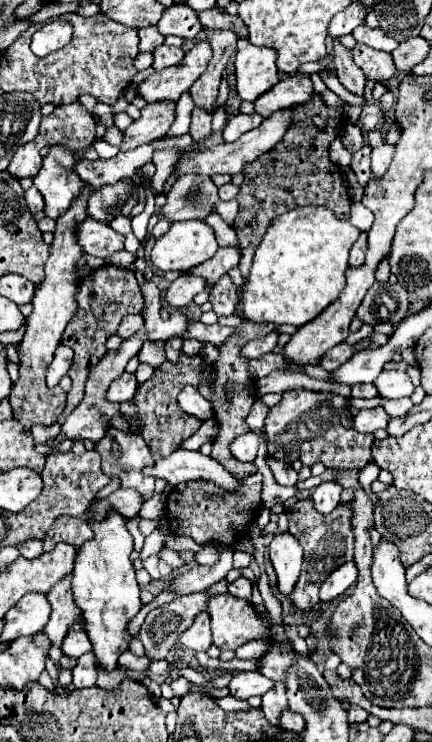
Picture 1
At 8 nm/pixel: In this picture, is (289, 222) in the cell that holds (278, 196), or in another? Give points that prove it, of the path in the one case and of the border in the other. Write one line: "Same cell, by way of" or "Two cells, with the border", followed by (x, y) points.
Two cells, with the border (258, 247), (270, 223), (278, 215), (283, 215), (298, 207), (305, 206), (322, 206), (327, 209)

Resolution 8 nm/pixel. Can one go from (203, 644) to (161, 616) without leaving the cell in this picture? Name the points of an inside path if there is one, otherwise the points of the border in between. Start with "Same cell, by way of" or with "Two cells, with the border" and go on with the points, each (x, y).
Two cells, with the border (178, 643), (178, 637), (192, 626), (196, 615), (200, 611), (207, 610)

